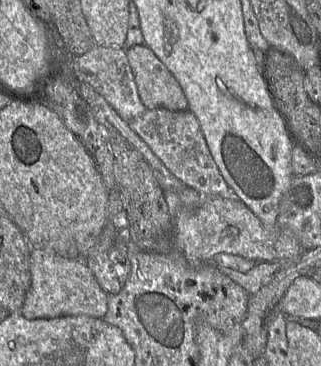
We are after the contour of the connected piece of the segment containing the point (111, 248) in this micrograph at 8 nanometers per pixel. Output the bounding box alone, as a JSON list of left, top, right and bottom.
[84,221,131,295]

